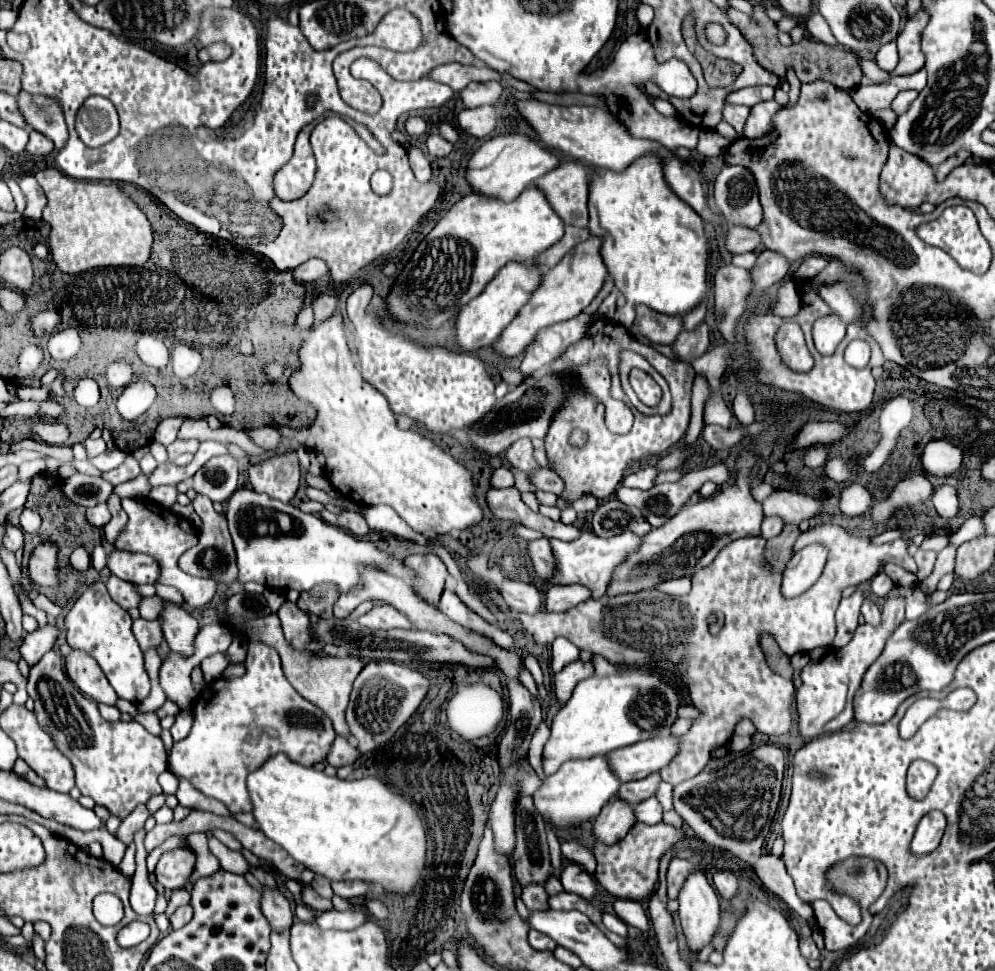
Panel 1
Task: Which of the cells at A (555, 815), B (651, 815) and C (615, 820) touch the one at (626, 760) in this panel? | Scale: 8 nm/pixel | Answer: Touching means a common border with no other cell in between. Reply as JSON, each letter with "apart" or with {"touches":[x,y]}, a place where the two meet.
{"A":{"touches":[612,770]},"B":"apart","C":"apart"}

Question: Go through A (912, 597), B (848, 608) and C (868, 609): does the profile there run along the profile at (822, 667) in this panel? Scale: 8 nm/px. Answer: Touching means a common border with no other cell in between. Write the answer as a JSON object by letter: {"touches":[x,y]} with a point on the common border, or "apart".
{"A":{"touches":[904,602]},"B":{"touches":[848,641]},"C":{"touches":[880,621]}}

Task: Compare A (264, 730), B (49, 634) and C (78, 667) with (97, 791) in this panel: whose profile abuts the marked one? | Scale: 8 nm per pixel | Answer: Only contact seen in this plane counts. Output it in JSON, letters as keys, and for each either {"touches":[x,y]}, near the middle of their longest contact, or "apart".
{"A":{"touches":[168,761]},"B":{"touches":[43,655]},"C":{"touches":[75,684]}}

